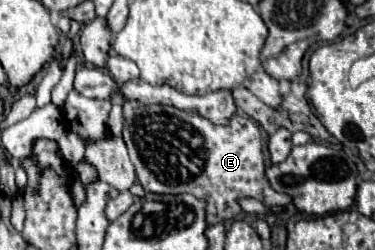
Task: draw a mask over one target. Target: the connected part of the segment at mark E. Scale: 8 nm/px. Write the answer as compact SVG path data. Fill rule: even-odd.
M130 99L124 101L122 111L122 139L128 147L138 183L150 193L192 193L198 199L208 201L208 225L232 221L242 213L238 203L242 197L254 197L264 205L292 203L290 195L274 191L266 179L262 133L254 119L238 113L232 117L228 127L216 127L214 123L208 123L208 119L200 119L200 115L180 111L176 107L146 107L140 101Z

